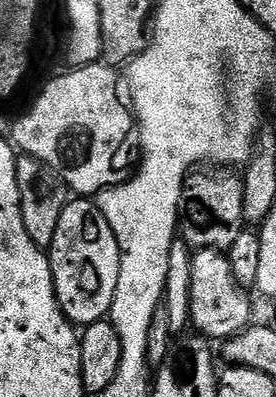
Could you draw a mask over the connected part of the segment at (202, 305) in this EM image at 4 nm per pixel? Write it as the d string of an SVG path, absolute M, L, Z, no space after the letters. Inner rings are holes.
M200 248L191 257L192 286L190 327L196 328L198 335L212 341L226 342L252 323L251 300L248 293L235 280L231 264L224 253L215 248Z

